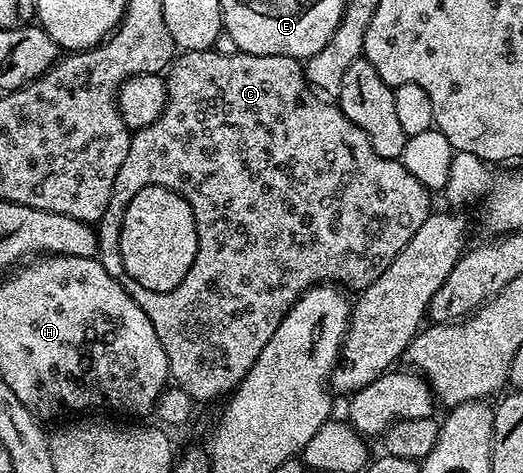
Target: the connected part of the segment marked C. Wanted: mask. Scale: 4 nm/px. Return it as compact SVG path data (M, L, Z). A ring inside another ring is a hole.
M214 49L183 52L168 70L166 106L160 119L156 119L156 123L148 127L137 130L130 138L128 156L125 157L124 164L116 174L116 183L112 183L112 199L108 199L108 207L104 211L102 220L96 225L98 257L108 271L108 275L121 279L128 295L132 295L132 299L142 308L144 315L148 315L168 355L168 367L173 384L182 388L195 402L214 401L217 397L224 396L225 398L233 394L238 384L246 378L248 371L256 363L260 351L268 347L268 339L272 339L284 315L288 315L290 308L301 299L303 293L311 285L337 283L347 290L361 291L367 289L372 283L376 283L376 279L380 279L380 275L388 271L392 259L396 259L396 255L404 251L408 239L412 239L412 235L420 231L424 219L430 217L432 212L430 197L432 197L431 190L426 189L424 183L420 183L420 179L412 175L412 171L405 169L401 160L376 155L376 151L372 151L372 143L368 135L364 135L364 131L360 131L360 127L356 127L356 123L352 123L352 119L348 119L348 115L344 115L344 111L338 108L333 100L315 92L306 79L306 71L299 58L284 55L252 55L241 51L219 53ZM153 185L170 188L180 196L186 197L192 207L198 232L195 261L188 268L183 281L167 293L145 290L140 283L126 276L125 267L122 266L121 261L121 223L125 208L138 191Z

